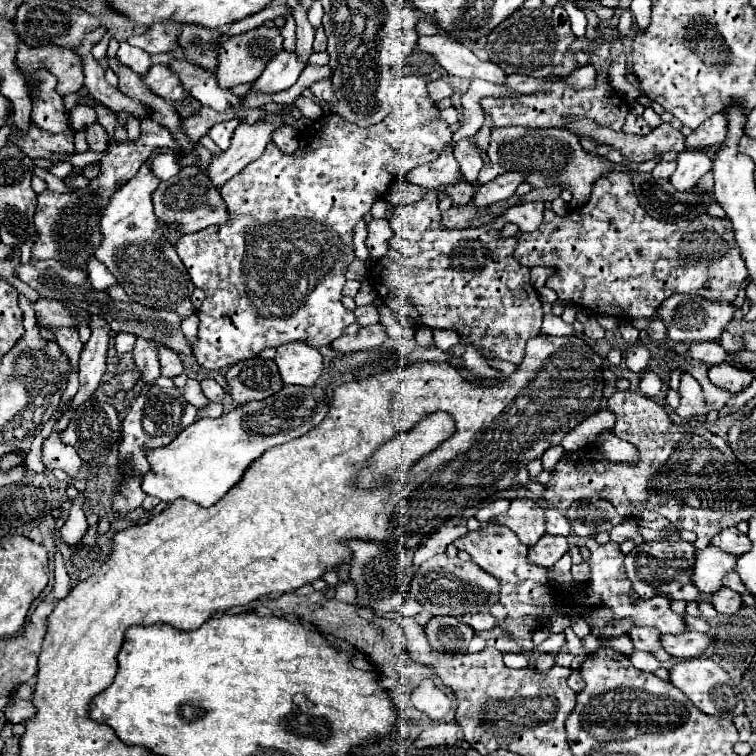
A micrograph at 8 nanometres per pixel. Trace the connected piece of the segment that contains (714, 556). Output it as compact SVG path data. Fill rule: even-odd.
M706 546L704 550L696 548L694 558L694 586L704 594L716 592L722 586L724 572L730 572L736 566L736 556L714 546Z

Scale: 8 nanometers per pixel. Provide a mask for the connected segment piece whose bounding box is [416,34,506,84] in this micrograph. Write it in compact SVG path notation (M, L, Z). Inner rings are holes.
M444 34L420 36L416 42L416 50L432 54L434 62L452 76L460 76L468 80L480 78L480 80L488 80L494 84L504 84L506 80L506 74L496 64L478 60L470 48L462 46L460 42Z

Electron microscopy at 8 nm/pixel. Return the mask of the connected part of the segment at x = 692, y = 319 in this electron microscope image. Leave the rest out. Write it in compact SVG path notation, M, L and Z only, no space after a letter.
M674 294L658 308L660 318L668 326L668 338L674 342L688 342L688 344L718 340L720 334L730 324L734 312L736 312L736 306L732 302L710 302L692 294Z

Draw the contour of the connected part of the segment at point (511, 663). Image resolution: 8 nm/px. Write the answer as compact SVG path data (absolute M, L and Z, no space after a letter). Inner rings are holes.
M506 654L504 662L508 668L526 668L528 666L528 658L524 654Z

